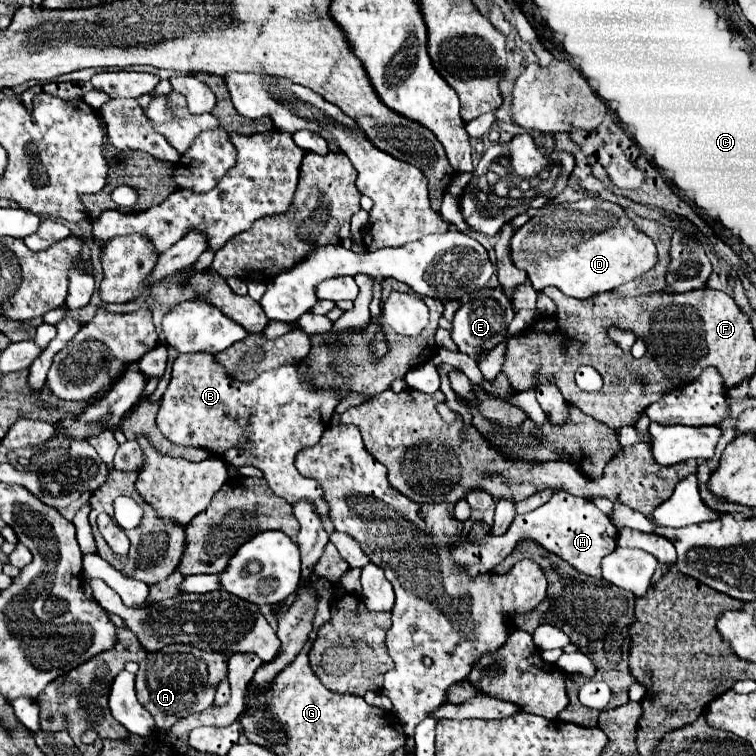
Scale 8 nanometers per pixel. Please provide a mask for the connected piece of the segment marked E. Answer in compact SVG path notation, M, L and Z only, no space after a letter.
M479 289L455 313L455 319L452 321L451 339L455 341L455 345L461 353L473 357L481 351L487 351L487 349L493 349L495 345L499 345L499 341L507 333L509 323L513 321L513 315L515 315L513 303L505 297L503 291L499 291L499 289Z

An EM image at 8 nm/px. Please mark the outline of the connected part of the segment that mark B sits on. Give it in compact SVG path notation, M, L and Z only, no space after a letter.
M187 353L179 355L173 363L171 383L161 399L157 425L177 445L207 447L227 463L261 469L271 491L289 505L295 505L299 499L311 501L315 513L323 517L323 529L331 535L335 527L323 501L323 489L313 479L299 475L295 457L301 449L321 439L337 403L339 391L319 389L301 373L299 363L265 371L251 383L239 383L223 373L223 367L213 361L213 355Z

